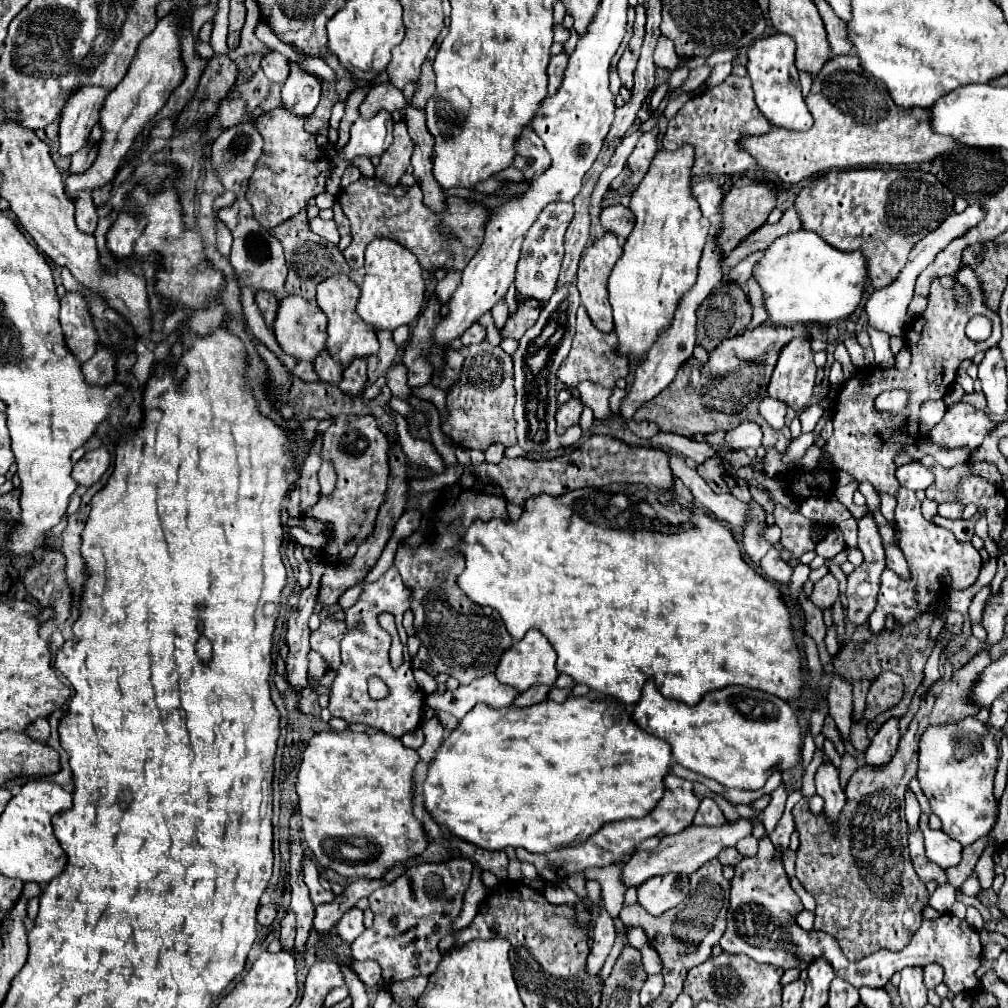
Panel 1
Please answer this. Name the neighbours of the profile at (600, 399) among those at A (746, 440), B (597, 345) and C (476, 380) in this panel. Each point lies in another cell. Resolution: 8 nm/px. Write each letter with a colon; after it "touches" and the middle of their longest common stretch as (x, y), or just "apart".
A: apart
B: touches (593, 382)
C: apart

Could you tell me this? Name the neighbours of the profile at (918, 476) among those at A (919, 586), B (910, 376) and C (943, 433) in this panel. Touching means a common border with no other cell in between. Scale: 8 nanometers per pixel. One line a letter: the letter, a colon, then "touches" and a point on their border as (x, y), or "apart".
A: touches (907, 488)
B: touches (896, 477)
C: apart

